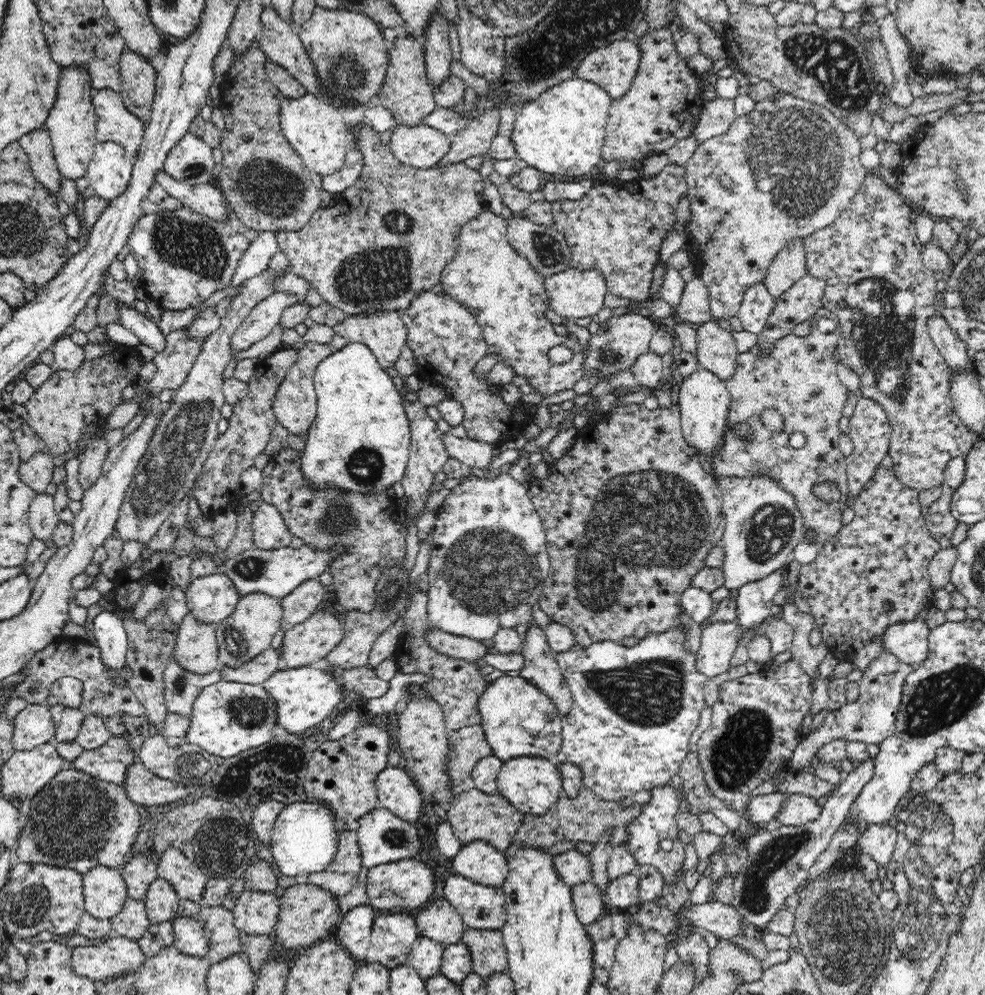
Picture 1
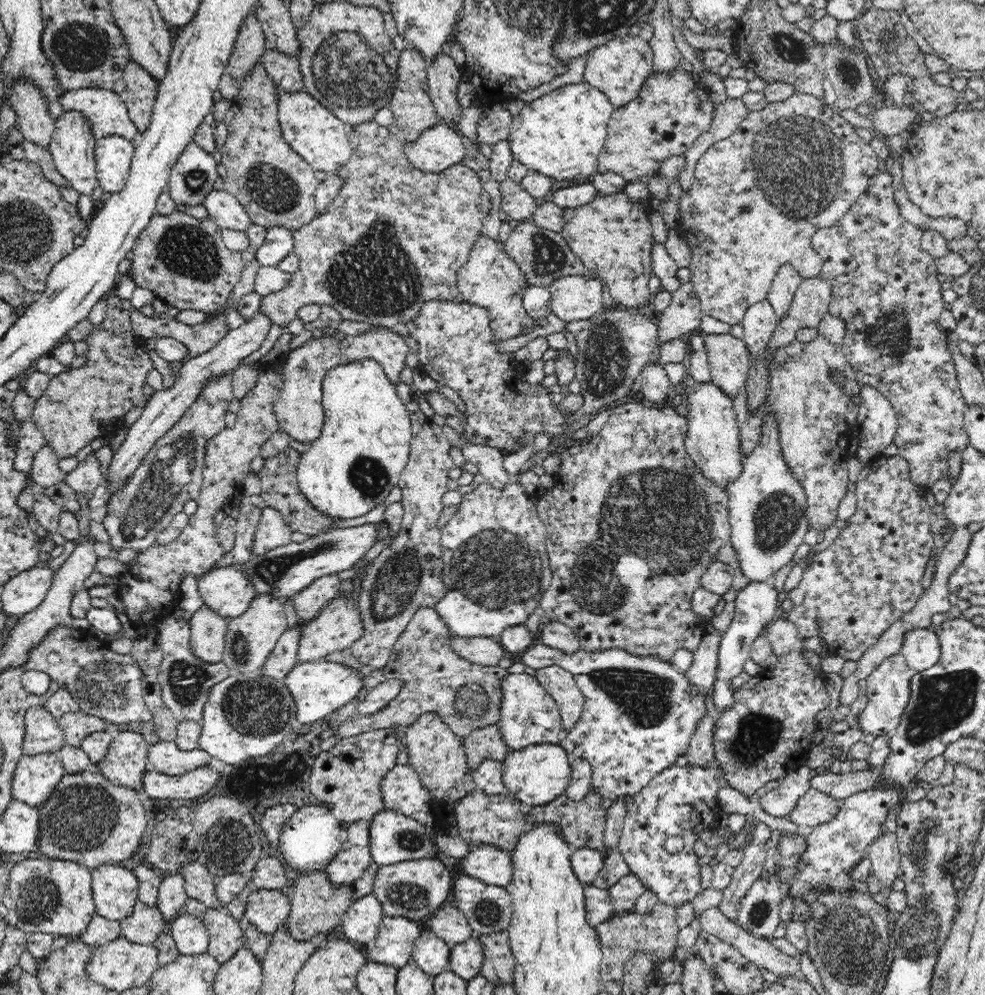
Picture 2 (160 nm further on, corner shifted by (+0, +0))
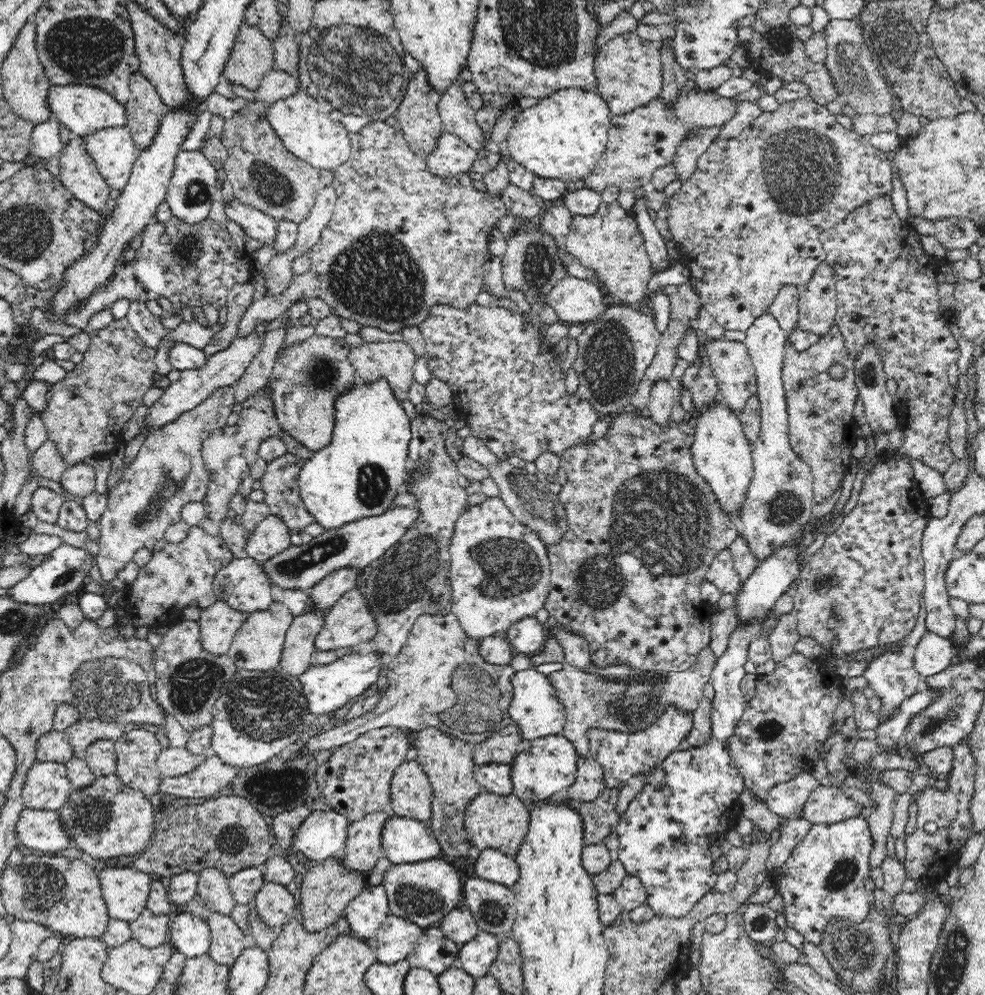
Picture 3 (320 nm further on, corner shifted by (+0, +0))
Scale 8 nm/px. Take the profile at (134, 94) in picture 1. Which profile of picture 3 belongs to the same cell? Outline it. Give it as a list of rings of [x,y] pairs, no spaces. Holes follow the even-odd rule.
[[[141,72],[134,73],[129,78],[129,90],[131,91],[130,100],[124,104],[126,113],[125,126],[131,133],[136,149],[141,152],[148,149],[148,146],[152,146],[154,138],[158,136],[162,117],[168,112],[168,107],[163,103],[154,85]]]

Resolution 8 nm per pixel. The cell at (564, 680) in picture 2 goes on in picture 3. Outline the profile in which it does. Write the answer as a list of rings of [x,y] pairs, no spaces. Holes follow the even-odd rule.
[[[707,647],[702,650],[698,662],[690,670],[658,672],[656,679],[660,677],[661,680],[657,679],[656,683],[652,683],[654,679],[647,678],[647,674],[643,673],[638,681],[628,682],[568,667],[560,672],[552,672],[548,677],[567,716],[561,734],[572,742],[581,757],[589,757],[591,752],[587,734],[590,729],[632,734],[652,726],[670,707],[676,707],[684,713],[692,713],[705,697],[704,689],[706,684],[711,682],[711,672],[716,662],[716,656]]]

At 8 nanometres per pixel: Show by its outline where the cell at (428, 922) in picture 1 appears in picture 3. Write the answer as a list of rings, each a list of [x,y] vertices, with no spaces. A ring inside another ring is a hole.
[[[463,904],[456,907],[456,910],[452,910],[446,918],[442,919],[438,927],[459,946],[470,942],[480,932],[480,927],[472,912]]]

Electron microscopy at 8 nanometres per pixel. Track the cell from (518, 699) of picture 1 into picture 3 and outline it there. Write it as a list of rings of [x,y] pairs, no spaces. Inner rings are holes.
[[[533,668],[516,671],[513,676],[513,686],[509,715],[514,724],[519,726],[521,737],[528,742],[543,736],[561,734],[566,724],[566,711],[549,677]]]

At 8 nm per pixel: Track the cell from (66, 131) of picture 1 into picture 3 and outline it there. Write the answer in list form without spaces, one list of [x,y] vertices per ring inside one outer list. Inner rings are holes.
[[[79,136],[71,137],[70,144],[60,155],[60,181],[82,205],[107,216],[107,202],[111,189],[99,174],[97,164],[87,154]]]

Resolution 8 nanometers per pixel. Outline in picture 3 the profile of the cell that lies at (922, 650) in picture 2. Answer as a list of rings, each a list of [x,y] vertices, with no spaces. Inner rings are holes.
[[[927,632],[916,648],[914,667],[927,678],[950,668],[954,656],[957,656],[957,648],[951,639]]]

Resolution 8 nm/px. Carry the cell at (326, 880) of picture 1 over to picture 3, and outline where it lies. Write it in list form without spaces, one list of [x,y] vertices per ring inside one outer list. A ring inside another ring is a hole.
[[[374,812],[350,824],[343,861],[352,870],[369,871],[384,856],[382,831],[392,814]]]

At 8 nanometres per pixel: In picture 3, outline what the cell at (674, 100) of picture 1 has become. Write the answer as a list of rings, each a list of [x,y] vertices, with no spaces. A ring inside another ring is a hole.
[[[683,91],[670,109],[660,98],[647,105],[631,110],[629,113],[615,115],[610,120],[609,140],[600,162],[586,176],[584,188],[598,191],[615,186],[620,192],[643,189],[651,185],[653,173],[661,167],[673,164],[680,142],[692,130],[723,126],[737,114],[740,101],[726,98],[718,91]]]

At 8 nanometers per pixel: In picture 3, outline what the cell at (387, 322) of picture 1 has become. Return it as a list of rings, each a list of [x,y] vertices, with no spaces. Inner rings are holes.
[[[383,342],[383,343],[365,343],[357,348],[351,347],[349,361],[355,368],[355,374],[362,383],[373,383],[380,379],[386,379],[394,396],[400,401],[408,400],[408,390],[415,381],[414,379],[414,363],[417,356],[411,346],[405,342]]]

